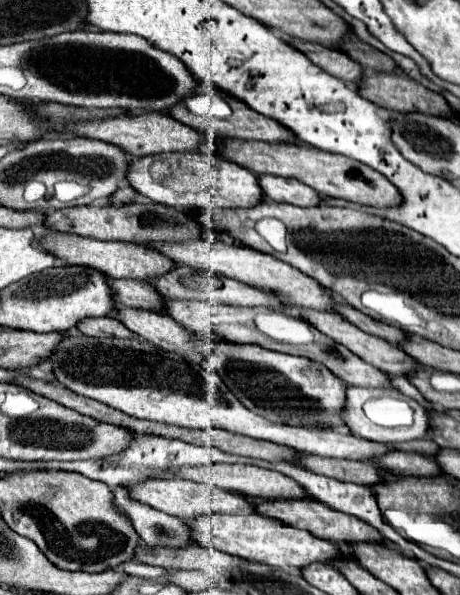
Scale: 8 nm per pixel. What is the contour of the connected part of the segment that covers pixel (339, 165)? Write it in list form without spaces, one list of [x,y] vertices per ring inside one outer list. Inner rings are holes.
[[[206,136],[200,152],[216,154],[222,158],[228,158],[230,162],[238,162],[240,166],[252,170],[254,174],[276,174],[284,178],[296,178],[302,180],[306,186],[314,188],[320,196],[334,196],[344,198],[350,202],[358,202],[362,206],[374,206],[374,208],[390,208],[398,206],[400,192],[386,182],[386,176],[378,174],[376,170],[368,168],[366,164],[352,160],[342,154],[324,152],[300,142],[262,142],[262,140],[240,140],[240,138],[220,138],[220,136]],[[262,164],[274,164],[274,166],[262,166]]]

